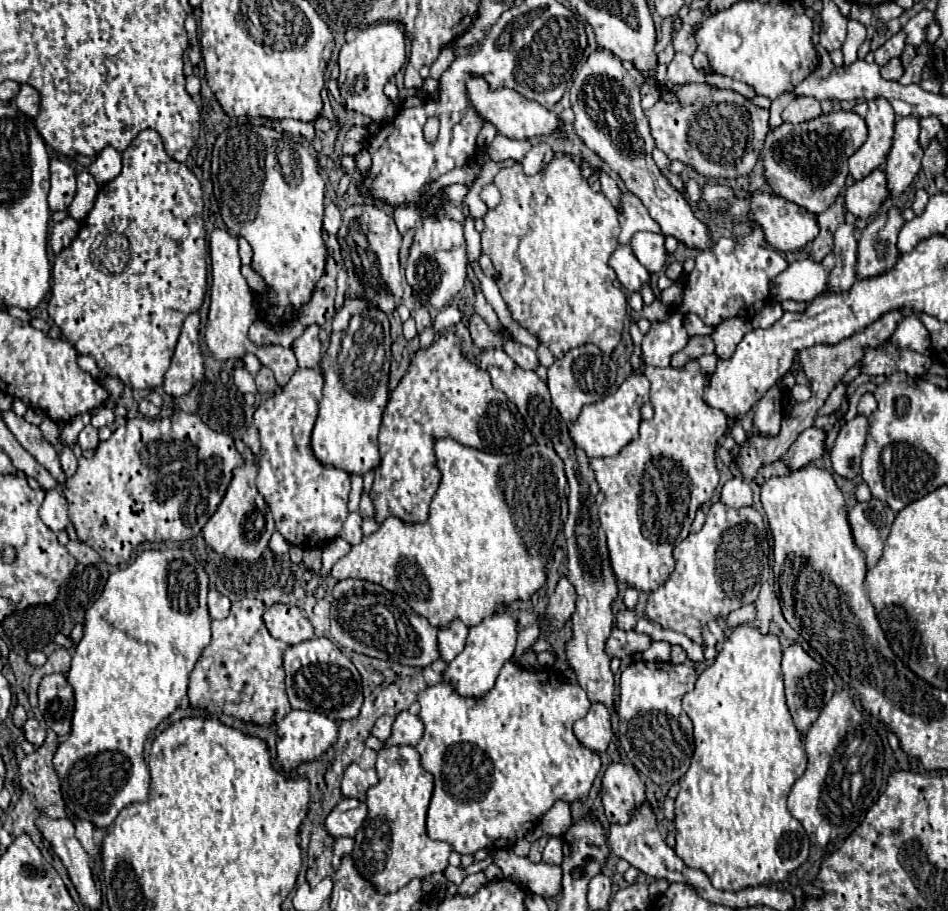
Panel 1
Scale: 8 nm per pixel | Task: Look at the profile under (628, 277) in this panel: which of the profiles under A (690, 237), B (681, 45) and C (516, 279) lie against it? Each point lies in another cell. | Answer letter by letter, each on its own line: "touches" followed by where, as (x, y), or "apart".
A: apart
B: apart
C: touches (612, 267)

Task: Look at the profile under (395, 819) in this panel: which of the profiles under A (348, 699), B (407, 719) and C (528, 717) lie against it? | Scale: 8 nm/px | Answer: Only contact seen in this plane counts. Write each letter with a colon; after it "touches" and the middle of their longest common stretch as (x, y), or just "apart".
A: apart
B: touches (400, 745)
C: touches (429, 801)

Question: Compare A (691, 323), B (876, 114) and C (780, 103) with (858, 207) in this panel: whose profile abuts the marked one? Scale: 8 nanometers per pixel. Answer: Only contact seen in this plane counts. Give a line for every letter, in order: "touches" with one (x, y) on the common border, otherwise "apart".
A: apart
B: touches (869, 174)
C: apart

